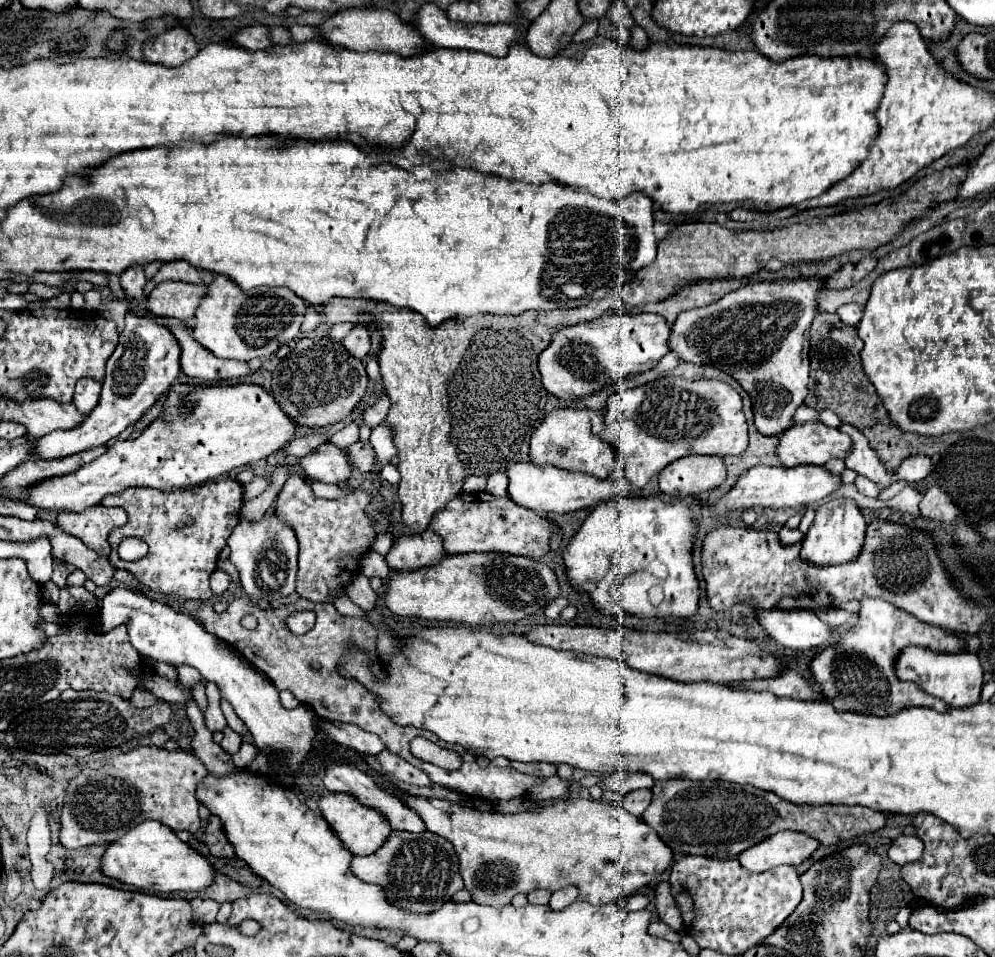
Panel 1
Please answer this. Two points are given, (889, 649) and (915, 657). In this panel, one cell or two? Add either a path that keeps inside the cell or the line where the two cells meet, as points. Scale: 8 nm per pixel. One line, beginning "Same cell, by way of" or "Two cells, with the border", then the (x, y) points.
Two cells, with the border (929, 695), (917, 684), (897, 679), (897, 655), (909, 645), (920, 645), (921, 647), (931, 648), (934, 652), (939, 653), (955, 653)

